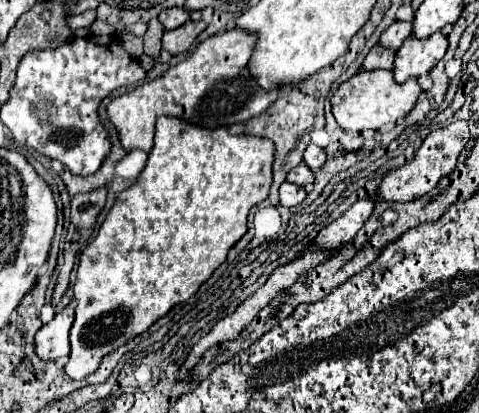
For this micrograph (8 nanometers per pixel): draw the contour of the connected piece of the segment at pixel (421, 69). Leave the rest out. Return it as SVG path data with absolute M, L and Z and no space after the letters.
M443 32L431 34L425 40L409 36L395 56L395 80L405 82L409 76L427 74L445 56L447 46L449 42Z

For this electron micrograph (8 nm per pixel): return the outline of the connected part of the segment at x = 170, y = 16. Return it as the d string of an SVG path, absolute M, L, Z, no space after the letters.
M167 8L159 14L159 20L163 22L165 30L173 30L189 20L189 12L185 8Z

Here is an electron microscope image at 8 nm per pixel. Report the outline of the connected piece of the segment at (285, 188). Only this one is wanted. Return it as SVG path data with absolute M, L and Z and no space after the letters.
M283 182L281 188L279 188L279 198L281 198L281 204L283 206L299 206L303 200L305 200L307 192L303 186L297 186L297 184L289 184L289 182Z

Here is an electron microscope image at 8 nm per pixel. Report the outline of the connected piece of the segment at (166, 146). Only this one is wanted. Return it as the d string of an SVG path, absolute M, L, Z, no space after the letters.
M161 116L157 118L157 132L155 132L155 146L149 152L149 160L145 170L139 174L137 182L133 186L129 186L127 190L123 190L119 194L119 198L115 200L113 208L109 210L105 222L99 228L97 238L81 252L79 256L79 268L77 268L77 282L73 286L75 298L77 298L77 306L75 306L75 322L71 328L71 358L65 366L65 372L69 378L73 380L81 380L89 374L93 374L99 366L99 360L117 350L119 346L123 346L125 342L133 340L135 336L139 336L141 332L145 332L153 322L157 322L159 318L163 318L175 304L189 300L199 286L213 274L213 270L217 270L225 258L227 252L231 250L231 246L247 232L247 214L249 210L259 204L261 200L265 200L269 196L269 186L273 182L273 160L275 160L275 142L269 138L257 138L257 136L249 136L249 134L231 134L229 128L201 128L195 124L189 124L177 116Z

